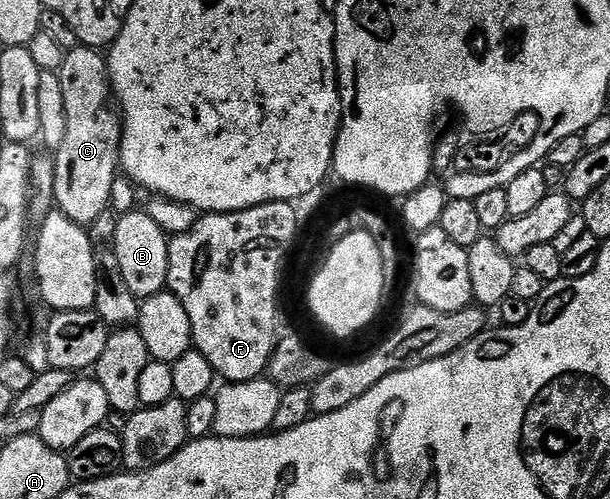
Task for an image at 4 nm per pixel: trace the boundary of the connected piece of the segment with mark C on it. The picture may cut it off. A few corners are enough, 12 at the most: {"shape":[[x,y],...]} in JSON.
{"shape":[[98,49],[56,74],[67,130],[53,201],[85,228],[112,203],[121,118]]}

